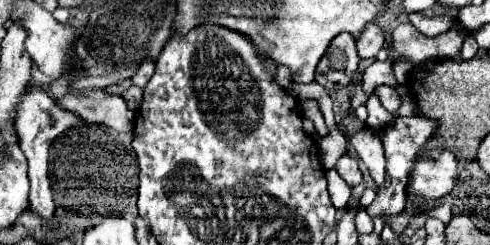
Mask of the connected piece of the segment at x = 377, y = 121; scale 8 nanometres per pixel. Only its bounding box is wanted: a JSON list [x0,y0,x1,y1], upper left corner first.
[366,93,394,129]

